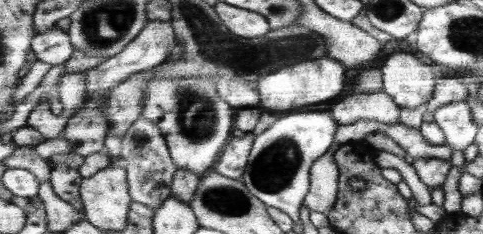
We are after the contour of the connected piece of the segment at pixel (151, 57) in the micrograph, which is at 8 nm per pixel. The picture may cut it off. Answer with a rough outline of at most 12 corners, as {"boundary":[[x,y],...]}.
{"boundary":[[150,21],[119,55],[86,72],[88,101],[161,67],[178,42],[172,22]]}

